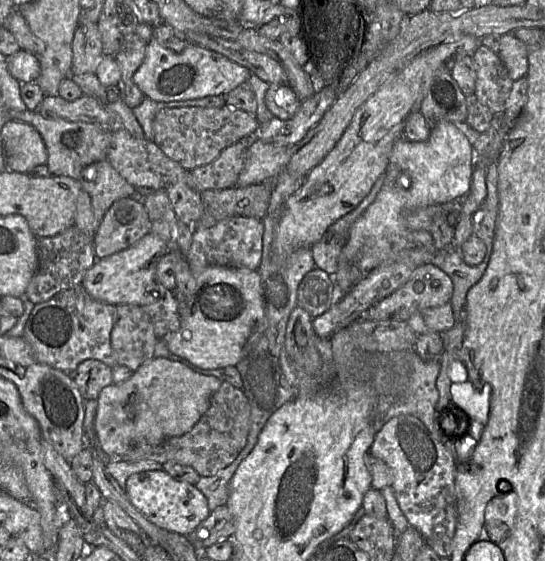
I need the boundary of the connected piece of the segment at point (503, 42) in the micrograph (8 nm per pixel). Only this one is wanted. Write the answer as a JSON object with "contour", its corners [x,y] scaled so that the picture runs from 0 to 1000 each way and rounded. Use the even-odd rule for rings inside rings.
{"contour":[[[939,59],[919,64],[914,98],[941,146],[965,135],[969,125],[969,86]]]}

